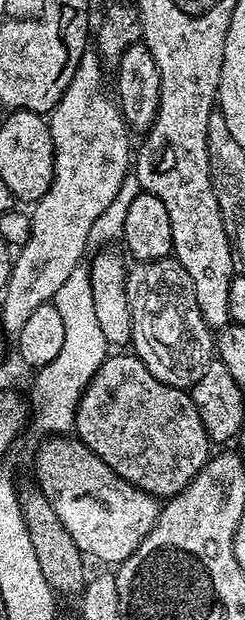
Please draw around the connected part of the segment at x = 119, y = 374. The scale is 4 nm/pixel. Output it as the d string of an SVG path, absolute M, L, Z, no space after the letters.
M134 353L108 354L79 399L73 431L84 445L101 457L101 461L105 461L105 465L109 465L109 469L119 474L120 479L156 497L176 495L207 464L209 458L209 436L201 425L190 394L157 381L157 377L149 373L149 369Z

